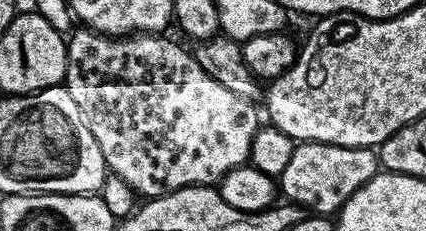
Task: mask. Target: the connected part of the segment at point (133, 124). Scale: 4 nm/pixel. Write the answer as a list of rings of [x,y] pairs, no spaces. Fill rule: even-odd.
[[[83,25],[66,36],[69,97],[85,117],[107,162],[108,172],[125,181],[144,200],[173,193],[185,186],[218,184],[227,172],[251,158],[253,137],[261,126],[261,111],[252,100],[237,97],[225,85],[213,81],[205,69],[179,43],[163,33],[136,33],[130,37],[101,35]]]

